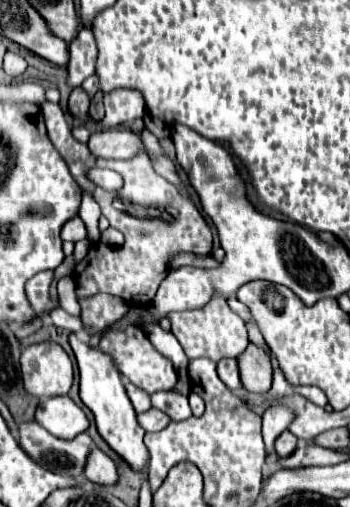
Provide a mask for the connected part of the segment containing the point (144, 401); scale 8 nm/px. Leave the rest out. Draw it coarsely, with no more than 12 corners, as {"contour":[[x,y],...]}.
{"contour":[[126,383],[136,413],[148,411],[152,407],[150,395],[140,391],[140,387]]}

